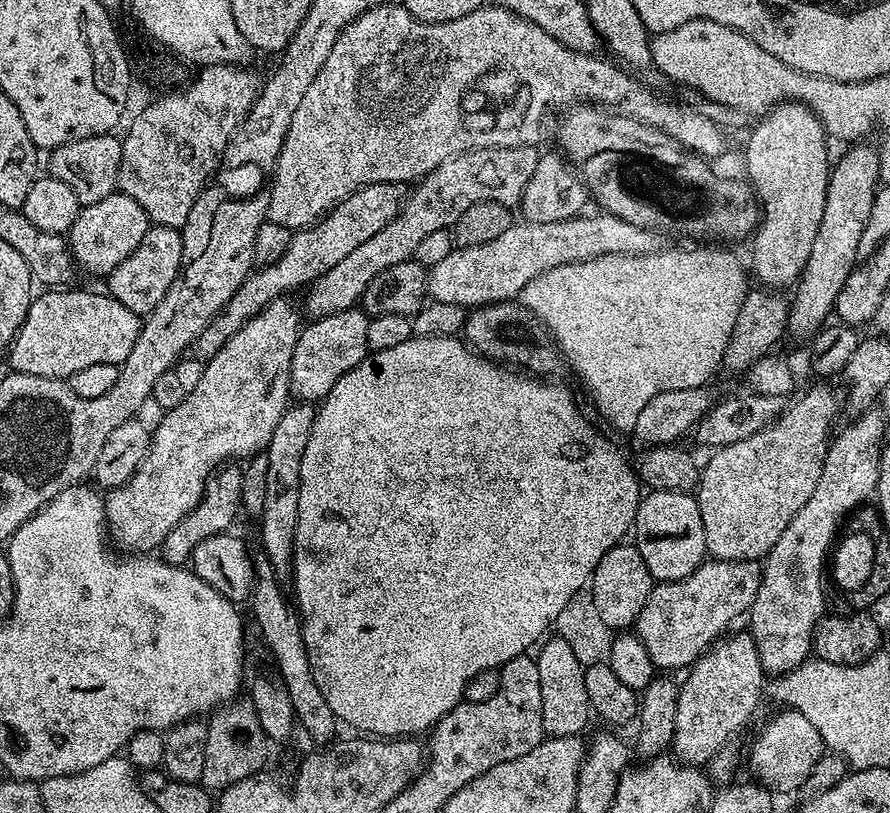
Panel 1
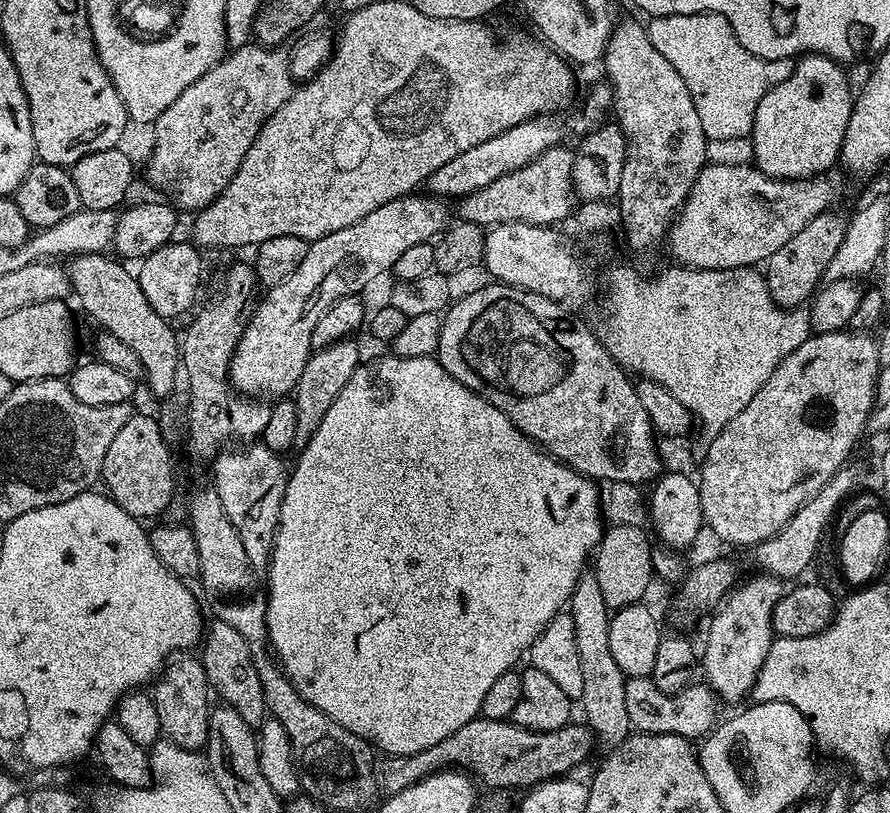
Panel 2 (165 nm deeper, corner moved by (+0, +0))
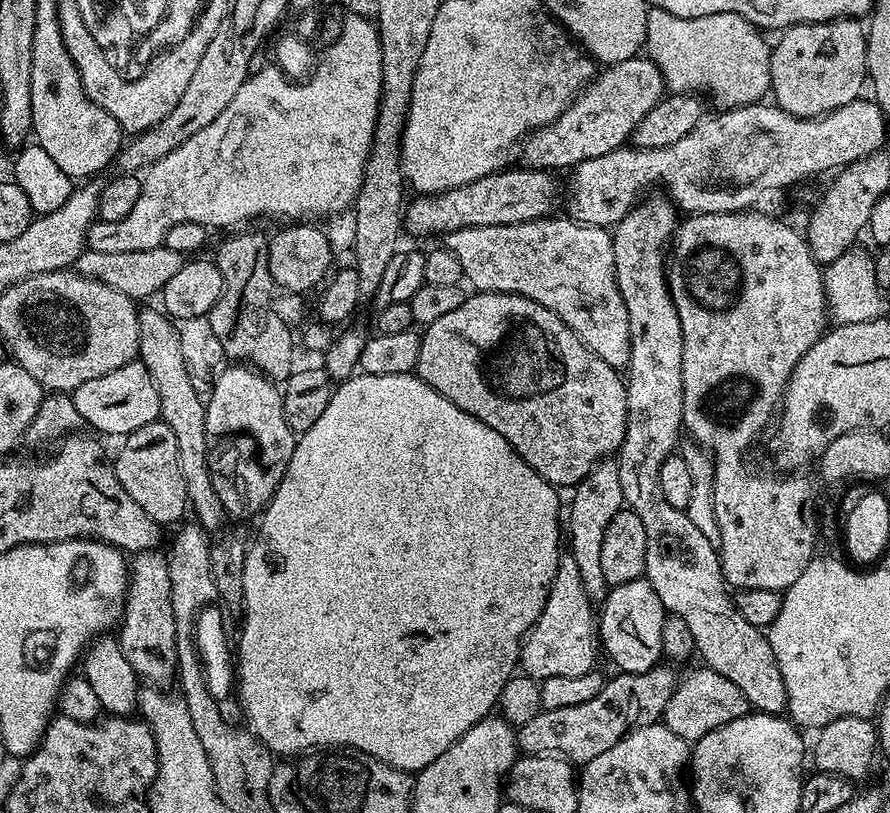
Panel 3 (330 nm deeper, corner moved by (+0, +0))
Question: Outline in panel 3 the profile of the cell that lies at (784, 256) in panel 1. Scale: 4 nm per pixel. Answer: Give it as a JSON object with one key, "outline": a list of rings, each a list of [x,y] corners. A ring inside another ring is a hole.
{"outline":[[[841,18],[817,24],[794,24],[779,33],[780,41],[771,45],[771,99],[775,107],[809,120],[825,116],[838,106],[861,99],[868,80],[866,28],[859,19]]]}

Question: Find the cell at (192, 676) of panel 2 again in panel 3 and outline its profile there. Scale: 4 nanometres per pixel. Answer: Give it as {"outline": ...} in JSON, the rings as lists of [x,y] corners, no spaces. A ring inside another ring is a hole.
{"outline":[[[163,551],[137,552],[131,557],[118,639],[122,654],[126,654],[126,662],[134,666],[136,675],[145,685],[164,690],[171,680],[173,683],[177,679],[174,602],[170,602],[170,570]]]}

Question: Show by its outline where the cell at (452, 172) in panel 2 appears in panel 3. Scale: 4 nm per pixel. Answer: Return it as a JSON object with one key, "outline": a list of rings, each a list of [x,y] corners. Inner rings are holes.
{"outline":[[[637,54],[626,61],[607,65],[572,101],[572,105],[558,118],[554,118],[554,122],[543,124],[524,137],[522,141],[523,167],[541,170],[557,170],[556,168],[571,170],[577,164],[586,162],[590,158],[602,158],[602,154],[610,154],[614,150],[625,147],[631,141],[632,131],[642,122],[642,118],[646,118],[646,114],[650,114],[650,110],[654,110],[654,106],[659,100],[664,99],[665,95],[662,74],[647,55]]]}

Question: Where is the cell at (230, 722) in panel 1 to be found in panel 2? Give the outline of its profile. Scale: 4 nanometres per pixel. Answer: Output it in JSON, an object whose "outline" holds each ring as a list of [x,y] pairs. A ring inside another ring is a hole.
{"outline":[[[213,619],[207,625],[202,636],[202,663],[211,691],[221,696],[223,703],[232,708],[248,725],[260,726],[266,719],[264,707],[264,691],[258,678],[256,667],[252,665],[250,646],[246,646],[246,638],[234,630],[227,622]]]}

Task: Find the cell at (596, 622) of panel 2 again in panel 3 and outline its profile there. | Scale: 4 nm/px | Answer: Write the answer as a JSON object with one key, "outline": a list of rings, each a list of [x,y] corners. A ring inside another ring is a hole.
{"outline":[[[605,458],[594,465],[590,474],[575,485],[571,493],[572,505],[566,508],[566,544],[574,562],[578,562],[578,574],[582,574],[582,586],[593,602],[603,602],[608,596],[609,584],[602,574],[602,541],[606,539],[606,526],[610,526],[614,514],[625,507],[622,482],[618,479],[615,459]]]}

